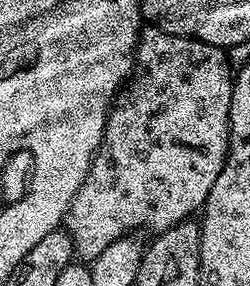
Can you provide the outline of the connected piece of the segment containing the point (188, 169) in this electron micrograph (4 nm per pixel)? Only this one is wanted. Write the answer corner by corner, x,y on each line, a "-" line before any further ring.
147,26
140,31
139,41
135,47
135,69
132,70
131,77
119,89
119,93
115,95
115,100
111,103
111,111
107,114
101,146
93,158
85,182
81,182
81,190
77,190
65,217
65,231
71,237
71,245
75,247
76,257
90,262
97,254
101,254
101,250
105,250
105,246
112,245
113,242
117,242
117,238
122,236
138,233
138,228
144,228
145,231
151,232
150,234
158,234
177,226
185,219
194,217
202,209
203,204
209,198
209,190
213,190
213,182
217,182
217,174
221,174
227,157
232,83
233,65
224,49
188,36
165,34
165,30
160,28

